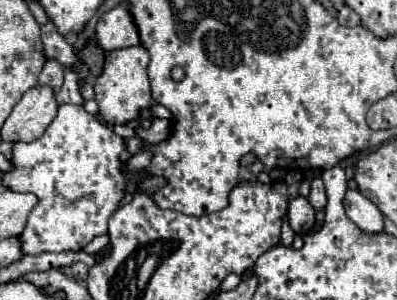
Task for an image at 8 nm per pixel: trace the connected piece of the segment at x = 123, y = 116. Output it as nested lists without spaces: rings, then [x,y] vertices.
[[[142,45],[116,49],[106,55],[104,69],[94,83],[94,93],[100,109],[98,113],[108,125],[112,127],[126,125],[128,121],[136,119],[142,109],[148,109],[154,105],[154,99],[150,95],[150,79],[146,73],[146,65],[148,65],[148,51]]]

